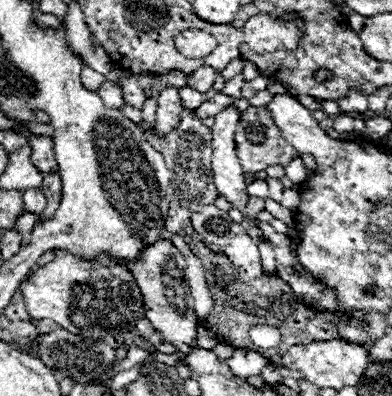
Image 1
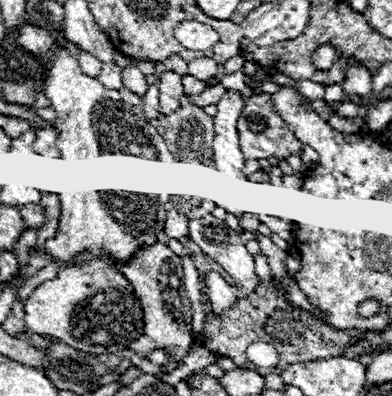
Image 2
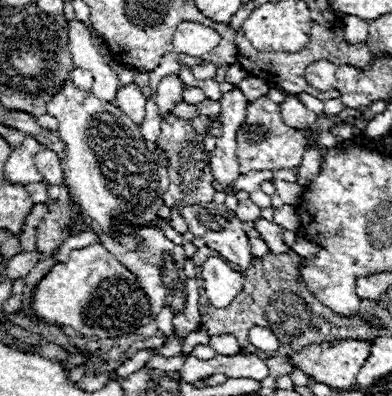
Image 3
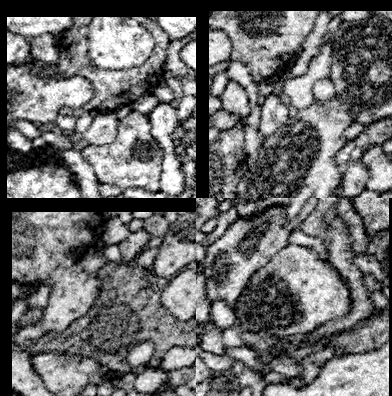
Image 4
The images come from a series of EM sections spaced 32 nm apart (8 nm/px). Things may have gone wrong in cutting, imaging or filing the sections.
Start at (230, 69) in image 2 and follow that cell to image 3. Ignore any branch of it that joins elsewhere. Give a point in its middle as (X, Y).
(235, 73)

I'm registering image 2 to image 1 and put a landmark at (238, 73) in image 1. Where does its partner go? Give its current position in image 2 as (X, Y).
(239, 67)

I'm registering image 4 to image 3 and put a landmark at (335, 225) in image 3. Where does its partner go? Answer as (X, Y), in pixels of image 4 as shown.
(67, 238)

